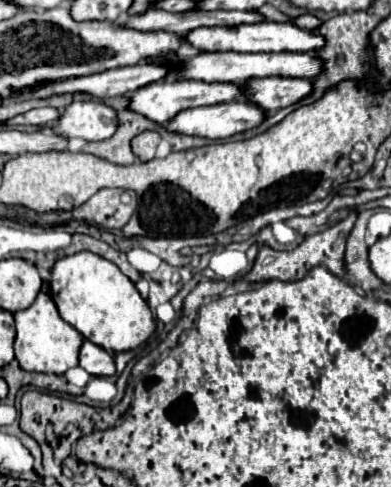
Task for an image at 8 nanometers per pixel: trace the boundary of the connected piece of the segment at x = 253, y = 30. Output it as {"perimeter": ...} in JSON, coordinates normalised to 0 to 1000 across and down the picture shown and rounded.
{"perimeter":[[[668,43],[662,51],[606,51],[601,60],[519,55],[519,60],[494,60],[473,76],[478,76],[478,88],[509,105],[606,105],[606,109],[662,109],[662,105],[673,109],[693,109],[693,105],[780,109],[780,105],[821,101],[831,88],[821,72],[765,60],[749,47],[693,47],[693,43]]]}

